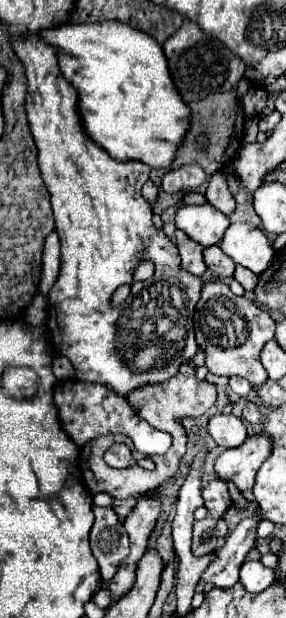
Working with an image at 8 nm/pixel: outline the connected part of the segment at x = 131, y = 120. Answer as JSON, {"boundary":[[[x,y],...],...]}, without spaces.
{"boundary":[[[81,23],[61,25],[41,31],[43,39],[59,47],[59,67],[67,81],[79,91],[79,113],[89,137],[117,161],[141,161],[151,169],[169,169],[183,135],[191,123],[191,109],[175,91],[161,45],[147,33],[135,31],[125,23]]]}

